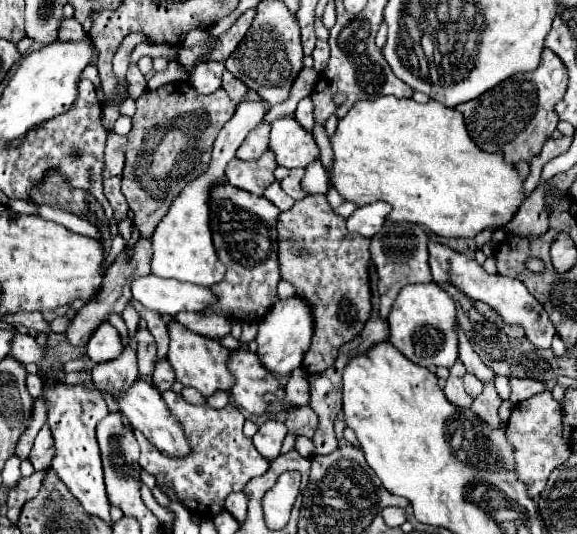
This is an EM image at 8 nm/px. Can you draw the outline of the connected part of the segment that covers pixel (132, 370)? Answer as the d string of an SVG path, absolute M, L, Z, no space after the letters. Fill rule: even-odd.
M126 346L118 358L100 362L92 368L92 380L102 392L108 392L108 388L128 388L136 376L136 352L130 346Z

